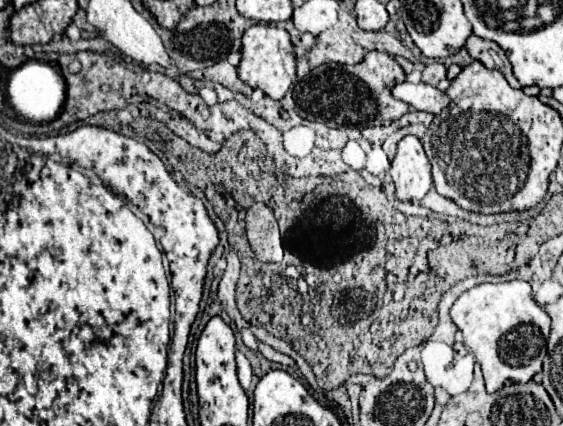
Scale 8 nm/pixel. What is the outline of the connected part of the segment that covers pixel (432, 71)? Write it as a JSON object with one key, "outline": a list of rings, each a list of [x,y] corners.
{"outline":[[[430,62],[430,64],[426,64],[426,68],[422,72],[422,82],[436,86],[442,78],[446,78],[446,66],[442,62]]]}

